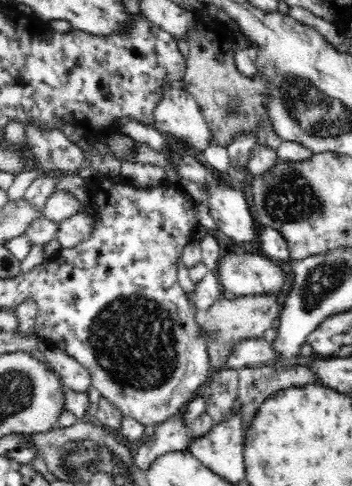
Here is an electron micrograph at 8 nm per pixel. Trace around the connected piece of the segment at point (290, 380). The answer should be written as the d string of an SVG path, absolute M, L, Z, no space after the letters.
M289 366L283 369L274 367L241 369L239 372L238 400L239 419L243 431L244 445L253 419L272 394L291 387L313 384L324 386L317 373L306 366Z

